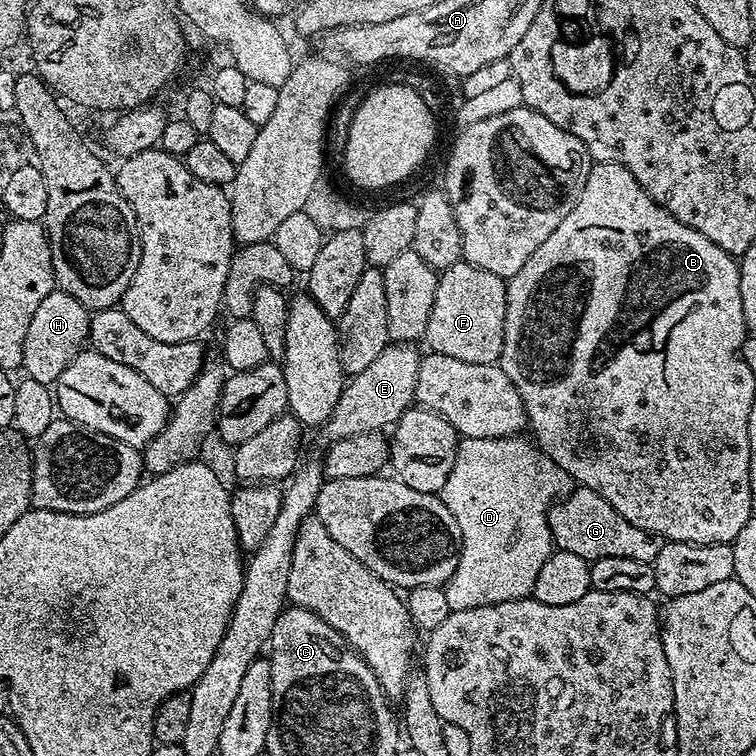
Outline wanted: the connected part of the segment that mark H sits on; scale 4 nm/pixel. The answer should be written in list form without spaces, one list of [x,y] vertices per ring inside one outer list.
[[[63,290],[45,291],[24,343],[23,371],[27,377],[36,379],[47,386],[55,385],[56,379],[74,362],[74,358],[85,347],[90,336],[90,312],[79,298]]]

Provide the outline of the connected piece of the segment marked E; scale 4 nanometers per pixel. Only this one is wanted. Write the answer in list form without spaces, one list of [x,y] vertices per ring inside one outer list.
[[[389,342],[382,350],[382,354],[378,354],[378,358],[374,358],[374,362],[370,362],[370,366],[366,366],[366,370],[362,370],[362,374],[351,377],[345,383],[342,394],[338,398],[338,406],[334,406],[330,418],[322,425],[322,432],[328,435],[329,441],[350,438],[354,434],[363,432],[387,429],[387,424],[388,427],[395,425],[396,421],[400,419],[400,415],[408,408],[413,407],[418,382],[418,366],[422,355],[421,349],[418,350],[415,347],[417,345],[412,342]]]

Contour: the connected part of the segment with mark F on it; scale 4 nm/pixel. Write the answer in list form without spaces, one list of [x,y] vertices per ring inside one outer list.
[[[467,262],[451,264],[439,273],[436,281],[434,306],[430,310],[426,333],[427,347],[466,362],[497,363],[504,345],[507,305],[508,290],[501,277]]]

